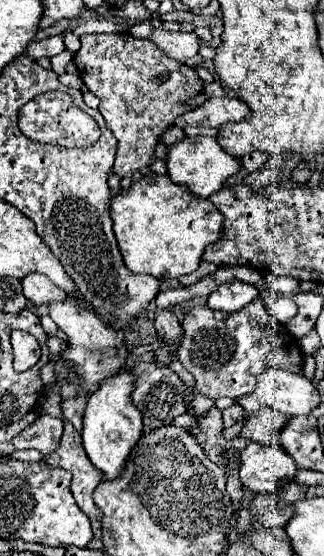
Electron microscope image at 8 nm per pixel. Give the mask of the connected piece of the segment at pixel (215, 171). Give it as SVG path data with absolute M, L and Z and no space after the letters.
M185 136L181 142L177 142L169 148L169 156L167 156L169 178L179 186L189 188L189 192L193 192L195 196L201 196L201 198L209 198L215 192L219 192L223 188L223 184L227 182L227 178L237 174L239 170L241 170L241 160L231 156L227 150L223 150L219 146L217 138Z

